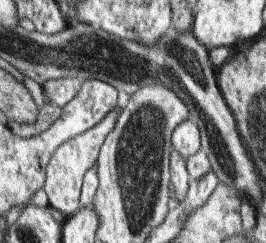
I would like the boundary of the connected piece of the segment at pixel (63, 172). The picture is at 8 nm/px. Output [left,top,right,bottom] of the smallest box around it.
[43,106,121,218]

